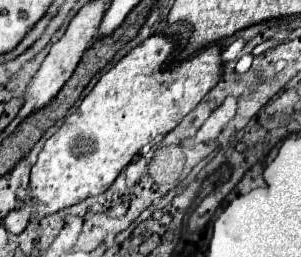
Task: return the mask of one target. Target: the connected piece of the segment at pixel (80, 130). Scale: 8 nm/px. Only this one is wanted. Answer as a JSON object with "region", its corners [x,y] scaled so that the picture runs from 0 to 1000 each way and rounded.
{"region":[[[551,132],[485,148],[332,296],[259,428],[153,545],[100,677],[100,763],[126,786],[126,840],[179,833],[292,763],[352,747],[472,568],[571,514],[738,311],[744,257],[731,179],[598,241],[591,265],[551,265],[545,249],[585,179],[591,156]]]}

